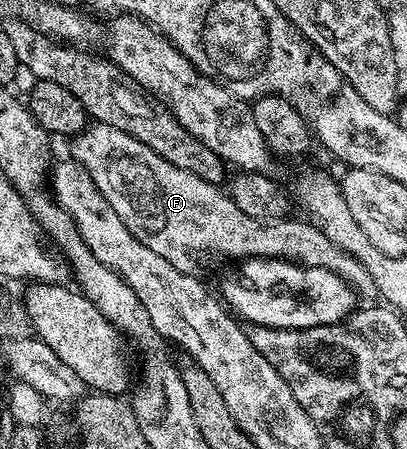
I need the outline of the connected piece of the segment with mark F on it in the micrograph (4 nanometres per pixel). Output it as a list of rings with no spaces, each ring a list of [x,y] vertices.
[[[94,122],[92,126],[86,126],[72,136],[74,155],[72,158],[91,177],[91,181],[95,181],[107,205],[111,205],[111,209],[119,213],[119,221],[123,221],[131,234],[139,241],[143,241],[143,245],[147,245],[147,249],[159,253],[159,257],[163,257],[167,262],[184,268],[185,258],[188,255],[226,255],[227,258],[233,259],[229,261],[288,259],[304,268],[323,267],[336,275],[342,275],[358,296],[378,294],[375,281],[364,265],[351,253],[335,245],[310,221],[304,218],[289,219],[289,217],[263,221],[249,217],[218,184],[203,181],[203,177],[187,169],[179,169],[179,165],[173,165],[171,161],[155,153],[155,149],[143,145],[143,141],[128,135],[123,129],[98,122]]]

